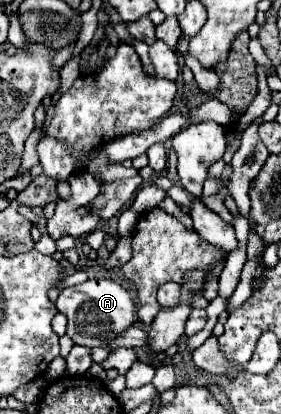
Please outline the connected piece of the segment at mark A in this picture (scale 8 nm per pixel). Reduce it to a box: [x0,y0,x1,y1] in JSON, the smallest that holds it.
[56,279,138,347]

